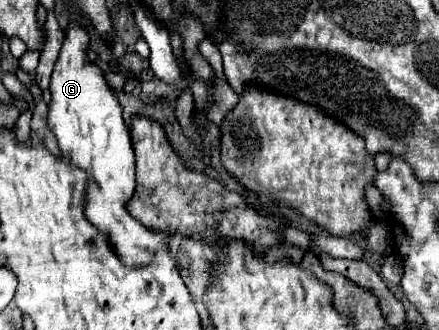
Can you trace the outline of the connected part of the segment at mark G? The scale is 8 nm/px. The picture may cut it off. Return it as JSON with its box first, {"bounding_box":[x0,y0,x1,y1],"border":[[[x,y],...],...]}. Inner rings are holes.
{"bounding_box":[49,23,169,267],"border":[[[69,23],[59,57],[53,67],[51,85],[49,85],[49,91],[51,91],[49,127],[53,129],[59,149],[69,159],[69,163],[75,163],[87,171],[89,189],[87,189],[85,211],[87,211],[87,217],[91,219],[91,223],[107,235],[107,239],[111,241],[111,245],[115,247],[115,251],[119,253],[123,263],[127,263],[127,267],[147,265],[151,261],[151,255],[155,253],[155,249],[163,243],[169,243],[169,239],[165,239],[165,233],[147,229],[145,225],[141,225],[127,213],[125,201],[131,197],[131,191],[135,191],[135,155],[133,155],[133,147],[131,147],[131,135],[121,117],[121,105],[117,101],[117,95],[107,85],[103,71],[95,63],[89,61],[87,49],[89,49],[89,31],[85,27],[81,27],[79,23]]]}

